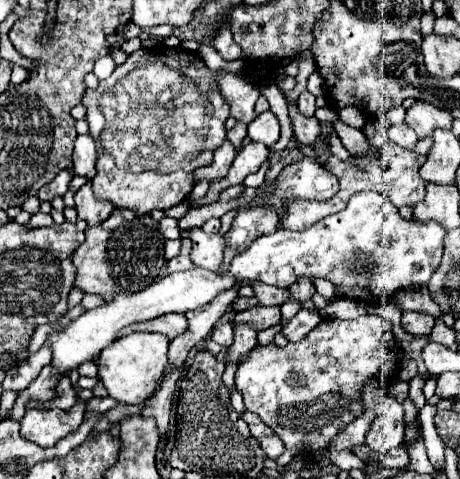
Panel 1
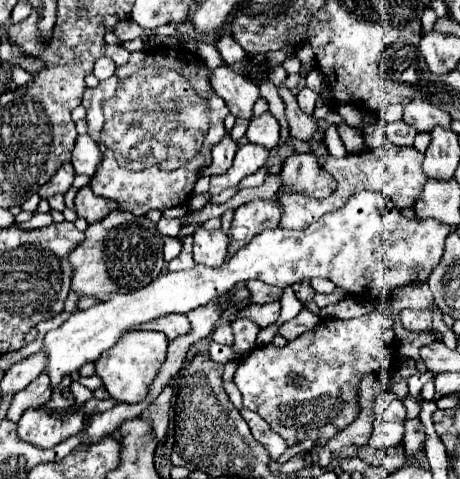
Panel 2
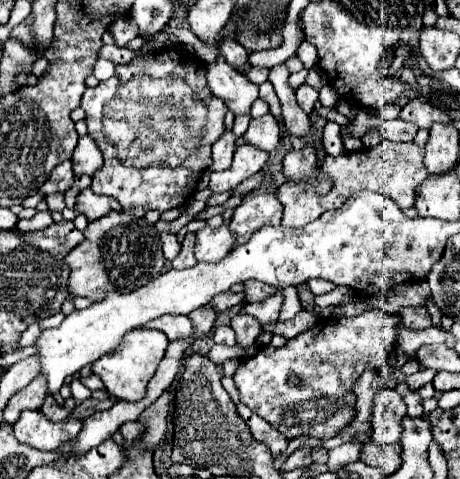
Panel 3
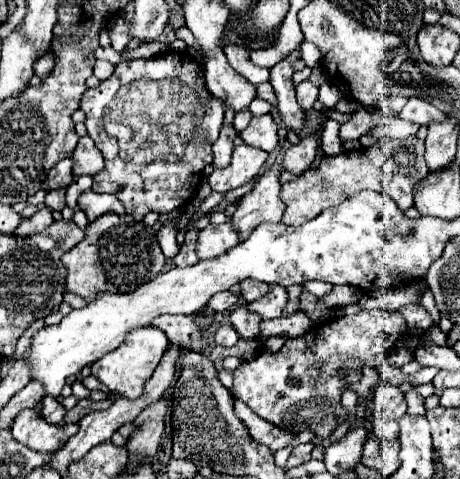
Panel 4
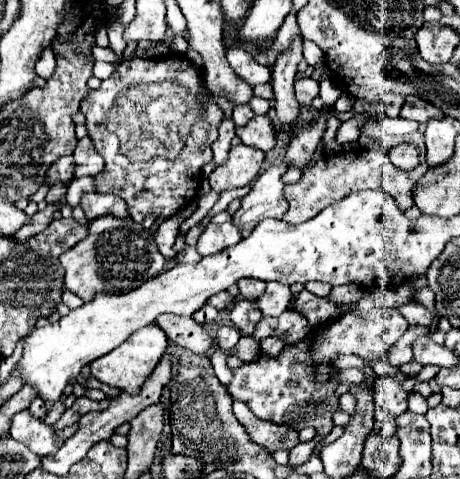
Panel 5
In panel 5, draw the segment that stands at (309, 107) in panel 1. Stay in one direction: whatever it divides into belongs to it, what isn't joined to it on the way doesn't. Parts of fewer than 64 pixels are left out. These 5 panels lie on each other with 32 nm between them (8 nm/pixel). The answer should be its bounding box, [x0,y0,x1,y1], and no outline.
[294,78,318,106]

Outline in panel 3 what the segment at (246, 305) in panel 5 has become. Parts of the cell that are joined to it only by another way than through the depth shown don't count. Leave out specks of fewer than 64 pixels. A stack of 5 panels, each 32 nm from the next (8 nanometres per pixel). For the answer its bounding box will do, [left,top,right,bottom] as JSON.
[230,310,262,346]

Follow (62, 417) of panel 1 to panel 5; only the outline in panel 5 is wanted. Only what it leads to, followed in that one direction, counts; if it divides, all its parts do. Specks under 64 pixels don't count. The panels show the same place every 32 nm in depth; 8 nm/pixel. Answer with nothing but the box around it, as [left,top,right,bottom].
[10,410,79,456]

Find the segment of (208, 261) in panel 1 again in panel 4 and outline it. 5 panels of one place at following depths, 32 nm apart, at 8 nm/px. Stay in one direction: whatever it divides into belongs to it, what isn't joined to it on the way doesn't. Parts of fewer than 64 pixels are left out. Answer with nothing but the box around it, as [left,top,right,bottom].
[196,222,240,260]

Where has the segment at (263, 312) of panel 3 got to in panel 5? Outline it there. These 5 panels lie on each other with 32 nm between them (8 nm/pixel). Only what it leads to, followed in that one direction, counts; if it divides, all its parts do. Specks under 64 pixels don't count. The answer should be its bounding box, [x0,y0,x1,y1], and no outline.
[256,280,292,316]

